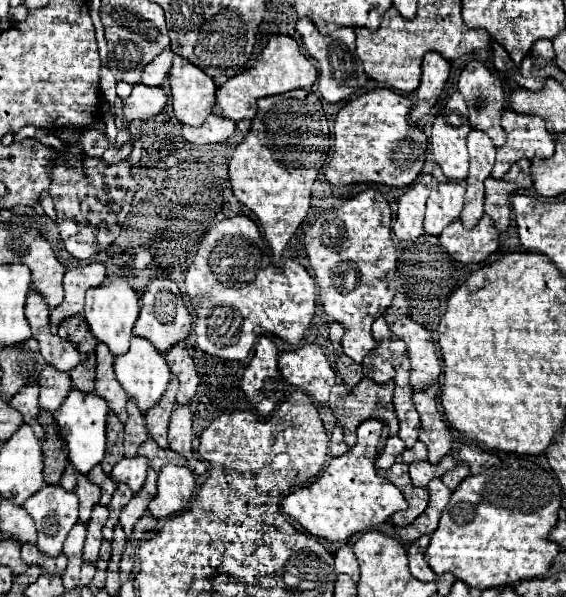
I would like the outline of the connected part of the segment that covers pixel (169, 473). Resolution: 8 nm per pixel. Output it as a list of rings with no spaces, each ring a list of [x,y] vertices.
[[[166,465],[158,475],[158,493],[148,505],[150,515],[162,519],[184,511],[194,495],[194,489],[196,479],[188,467]]]

